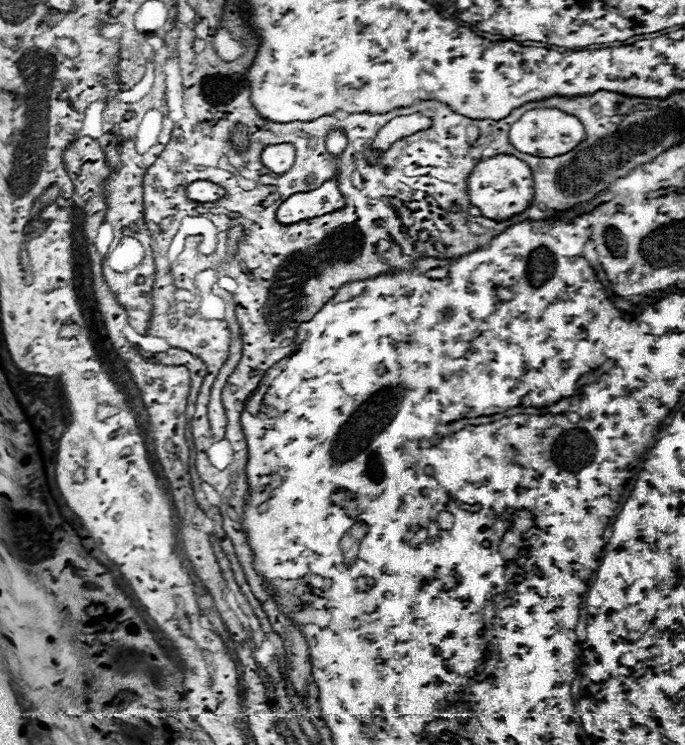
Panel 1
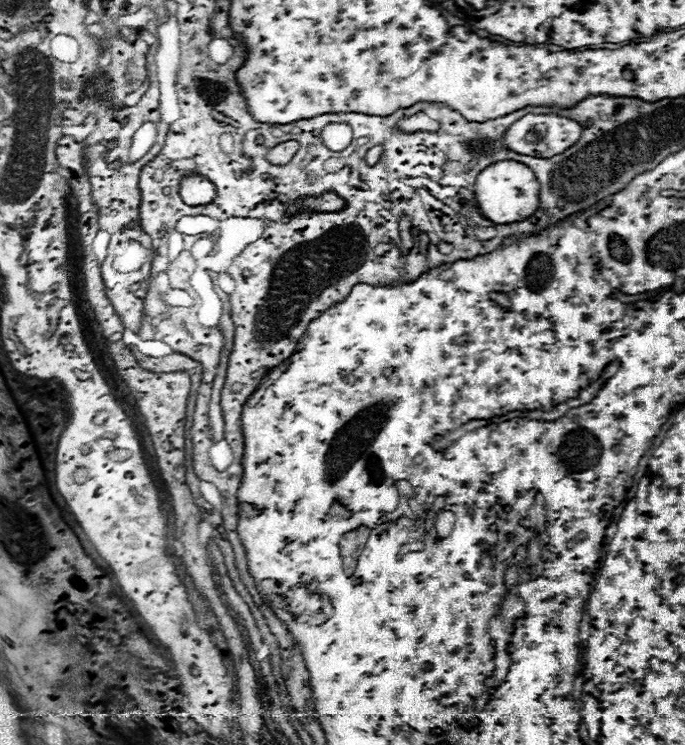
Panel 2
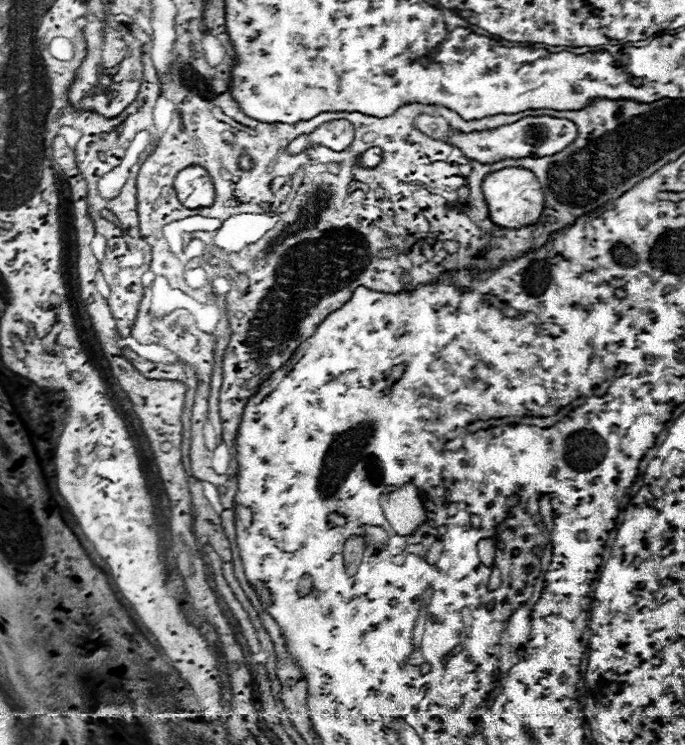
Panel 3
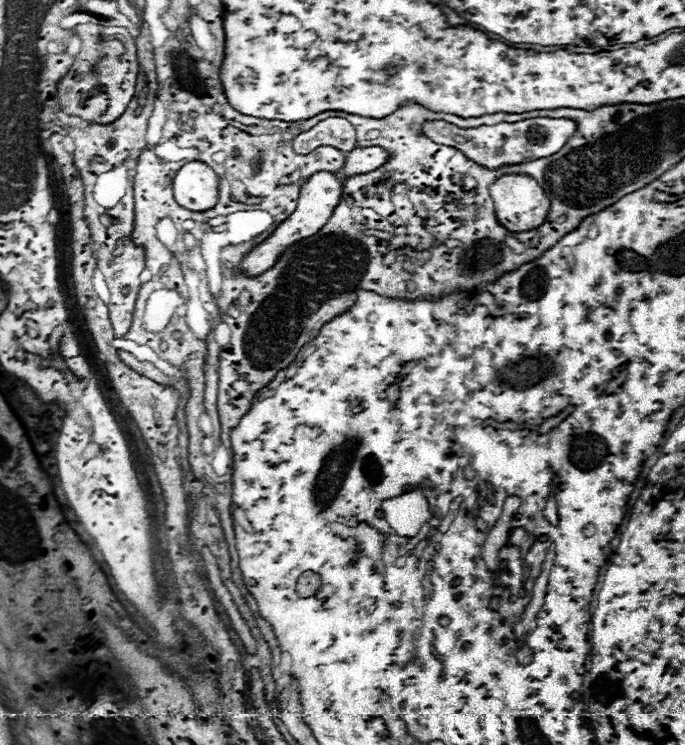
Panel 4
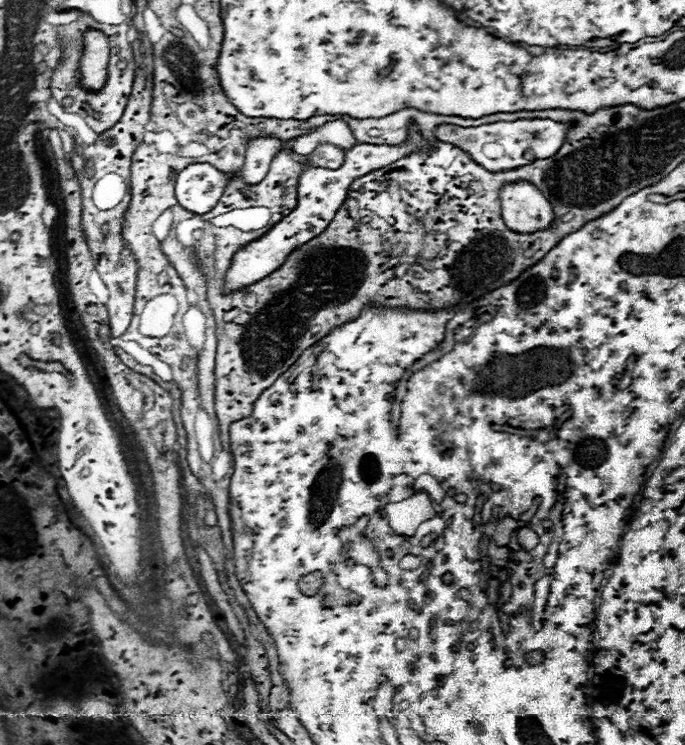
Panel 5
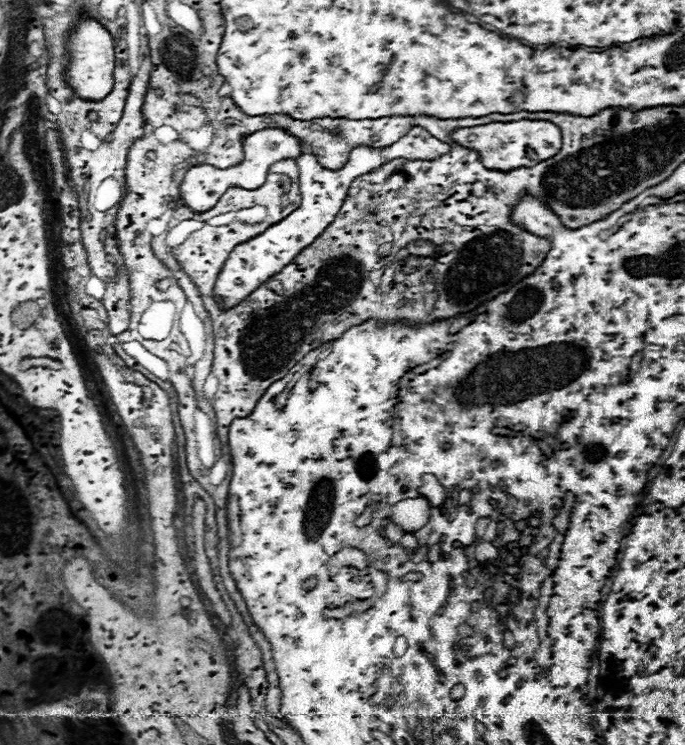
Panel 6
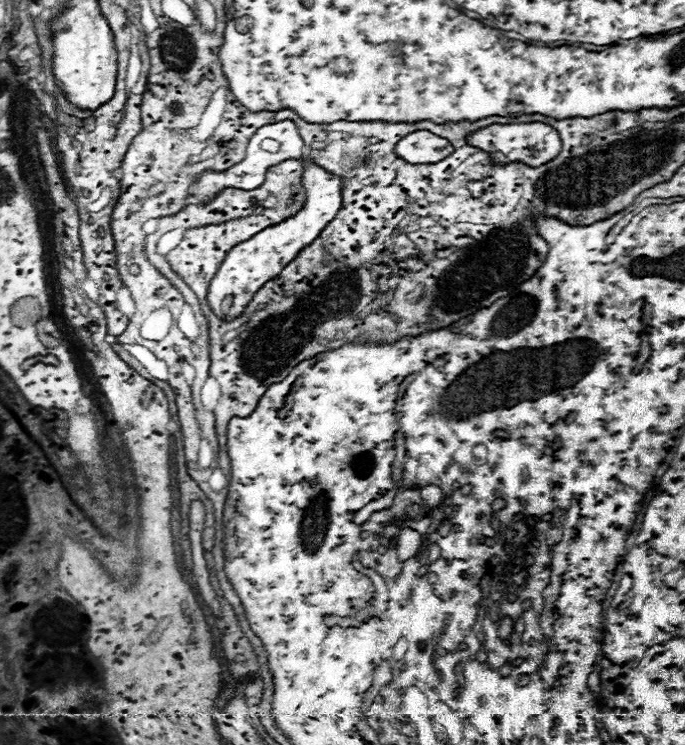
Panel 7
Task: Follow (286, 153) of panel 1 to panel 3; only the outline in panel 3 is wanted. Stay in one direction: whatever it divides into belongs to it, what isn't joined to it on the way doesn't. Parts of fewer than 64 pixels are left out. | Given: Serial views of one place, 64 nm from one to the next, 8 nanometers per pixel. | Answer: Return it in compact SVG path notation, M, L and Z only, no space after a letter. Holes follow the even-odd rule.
M332 120L332 122L324 122L316 132L312 132L310 136L298 136L290 142L290 146L286 146L288 154L298 152L296 144L322 144L330 150L346 150L354 140L354 128L348 120Z

